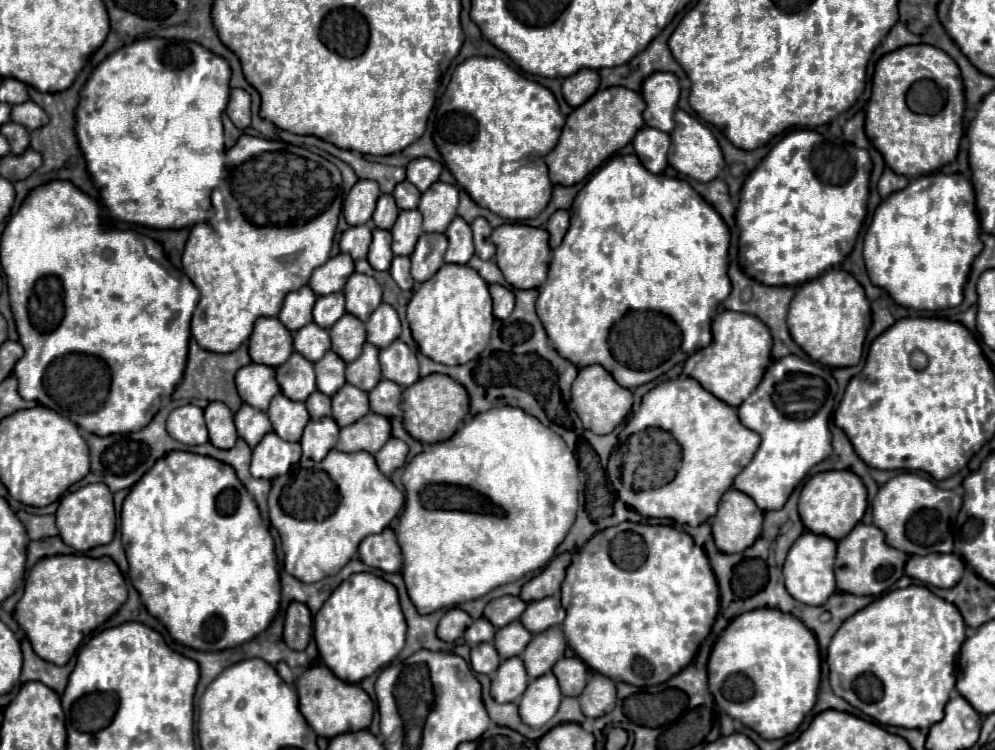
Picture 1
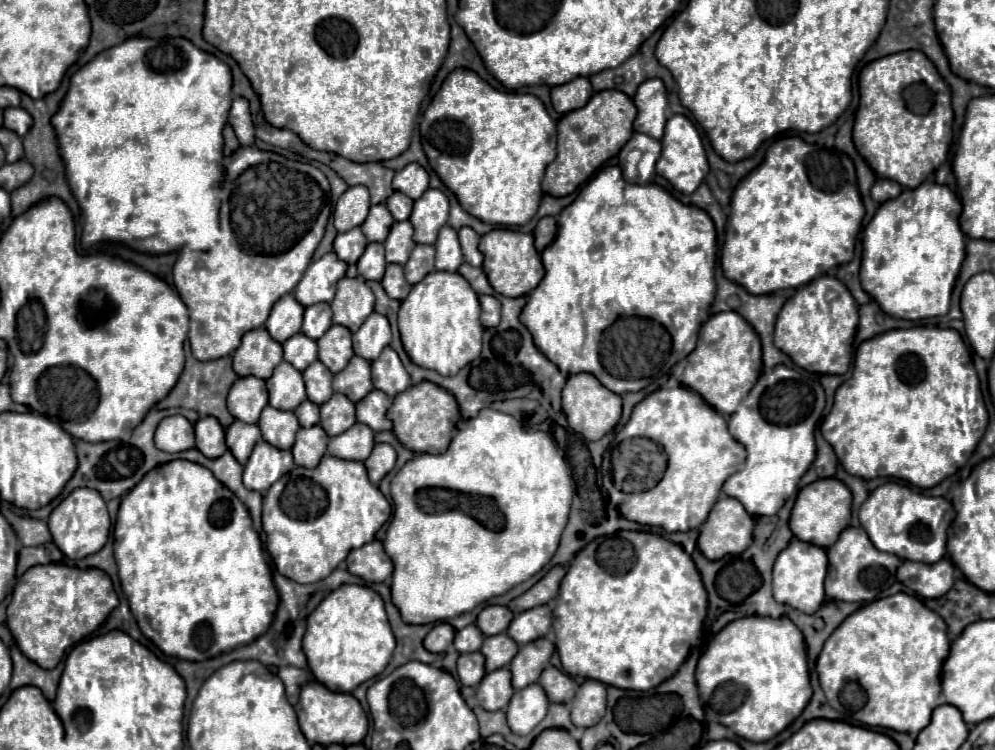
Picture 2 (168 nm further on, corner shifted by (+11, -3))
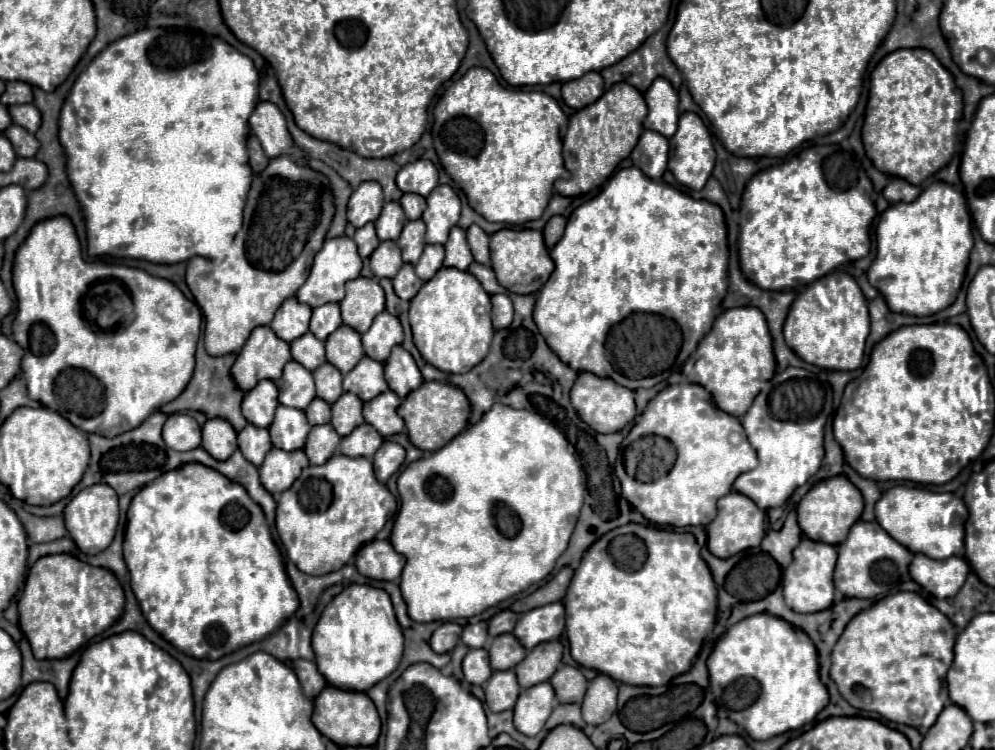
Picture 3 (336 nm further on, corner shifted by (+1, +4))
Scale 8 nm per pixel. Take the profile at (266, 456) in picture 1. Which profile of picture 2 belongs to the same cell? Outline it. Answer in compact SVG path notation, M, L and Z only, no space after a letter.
M259 441L245 465L243 483L251 491L265 493L283 473L289 473L295 467L291 451L281 451L265 441Z

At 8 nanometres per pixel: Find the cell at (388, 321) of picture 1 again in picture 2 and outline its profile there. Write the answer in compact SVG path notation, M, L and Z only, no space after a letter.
M371 313L367 321L361 325L361 329L353 335L353 351L355 355L375 361L379 353L391 343L391 327L387 317L379 313Z

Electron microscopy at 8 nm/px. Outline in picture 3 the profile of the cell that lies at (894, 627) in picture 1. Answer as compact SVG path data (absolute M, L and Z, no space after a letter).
M897 592L877 600L873 606L857 614L841 638L837 640L831 654L831 678L835 680L841 696L857 710L877 712L885 720L909 724L913 728L927 730L933 726L941 710L945 708L949 694L945 674L953 660L955 626L941 614L933 604L929 604L917 592Z

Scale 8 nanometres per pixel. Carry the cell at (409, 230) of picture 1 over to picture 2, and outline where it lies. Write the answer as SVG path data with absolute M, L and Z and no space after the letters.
M409 221L395 223L383 245L385 245L387 263L405 265L409 255L411 255L411 249L415 247L415 243L413 243L413 225Z

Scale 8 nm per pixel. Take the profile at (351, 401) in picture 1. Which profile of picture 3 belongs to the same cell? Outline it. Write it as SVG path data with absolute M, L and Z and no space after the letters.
M343 392L341 398L335 404L331 404L331 410L333 410L331 424L337 430L337 434L347 436L365 422L361 414L361 406L363 402L355 394L349 394L349 392Z

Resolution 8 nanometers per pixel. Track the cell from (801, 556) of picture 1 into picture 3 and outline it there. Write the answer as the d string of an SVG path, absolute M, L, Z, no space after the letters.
M803 538L793 550L793 562L783 572L783 596L791 610L795 612L819 612L833 604L833 570L837 562L837 550L825 542L813 542Z

